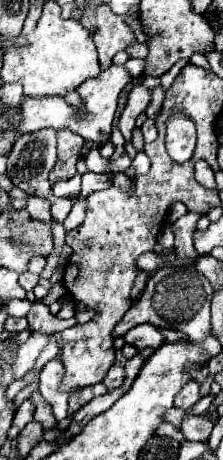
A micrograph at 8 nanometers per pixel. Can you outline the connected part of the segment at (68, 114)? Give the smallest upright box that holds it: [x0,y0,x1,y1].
[18,64,132,142]

